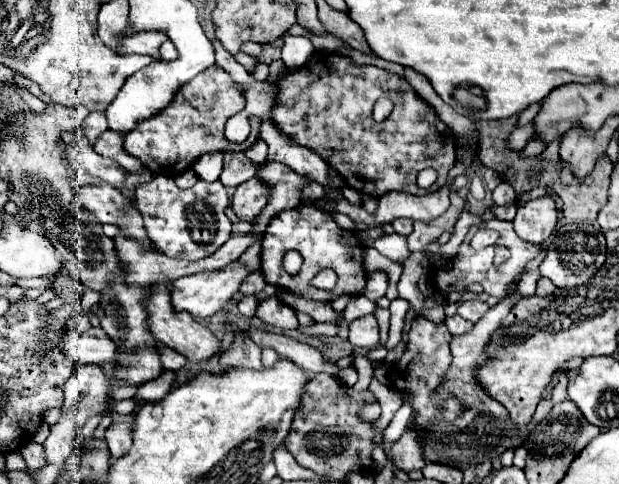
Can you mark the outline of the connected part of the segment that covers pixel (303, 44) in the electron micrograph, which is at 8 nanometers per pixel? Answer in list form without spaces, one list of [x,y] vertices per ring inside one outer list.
[[[283,36],[281,60],[287,68],[301,68],[311,58],[311,44],[305,36]]]

